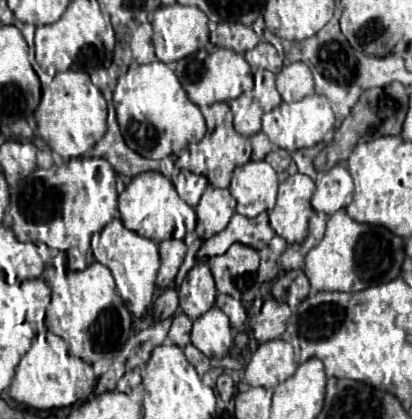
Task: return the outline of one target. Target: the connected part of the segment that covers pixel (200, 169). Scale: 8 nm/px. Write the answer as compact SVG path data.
M225 102L209 104L209 106L198 106L199 112L205 118L205 134L203 140L197 144L189 145L178 157L176 166L180 170L189 170L195 174L205 174L209 184L215 188L227 188L231 174L235 166L241 166L251 160L251 144L249 138L235 132L233 128L233 114Z

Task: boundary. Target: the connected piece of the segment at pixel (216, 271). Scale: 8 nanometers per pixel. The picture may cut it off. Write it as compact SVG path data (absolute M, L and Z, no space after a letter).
M235 242L225 254L209 258L209 268L211 268L211 274L215 278L219 292L219 274L223 274L223 272L229 272L231 276L253 274L259 268L259 254L251 246Z

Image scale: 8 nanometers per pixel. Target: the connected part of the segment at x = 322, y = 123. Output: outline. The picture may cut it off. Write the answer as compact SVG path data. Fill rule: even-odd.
M311 94L295 102L285 102L282 98L281 106L273 108L263 116L263 132L269 136L269 140L275 146L289 152L319 144L325 138L325 134L333 130L333 126L335 126L335 116L333 116L331 104L325 96L319 96L319 94Z

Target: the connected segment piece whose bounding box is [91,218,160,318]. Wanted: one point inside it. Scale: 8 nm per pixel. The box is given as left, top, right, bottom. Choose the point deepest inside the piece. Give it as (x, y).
(134, 260)

